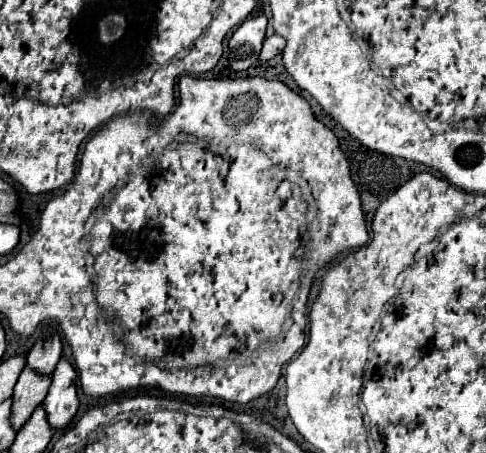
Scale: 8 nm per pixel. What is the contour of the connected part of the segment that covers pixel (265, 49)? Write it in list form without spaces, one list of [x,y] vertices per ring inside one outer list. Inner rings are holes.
[[[274,34],[274,36],[266,38],[266,40],[264,40],[264,44],[262,44],[260,60],[262,60],[262,62],[272,60],[276,54],[280,54],[280,52],[284,50],[284,46],[286,46],[286,40],[284,40],[282,36],[278,36],[278,34]]]

